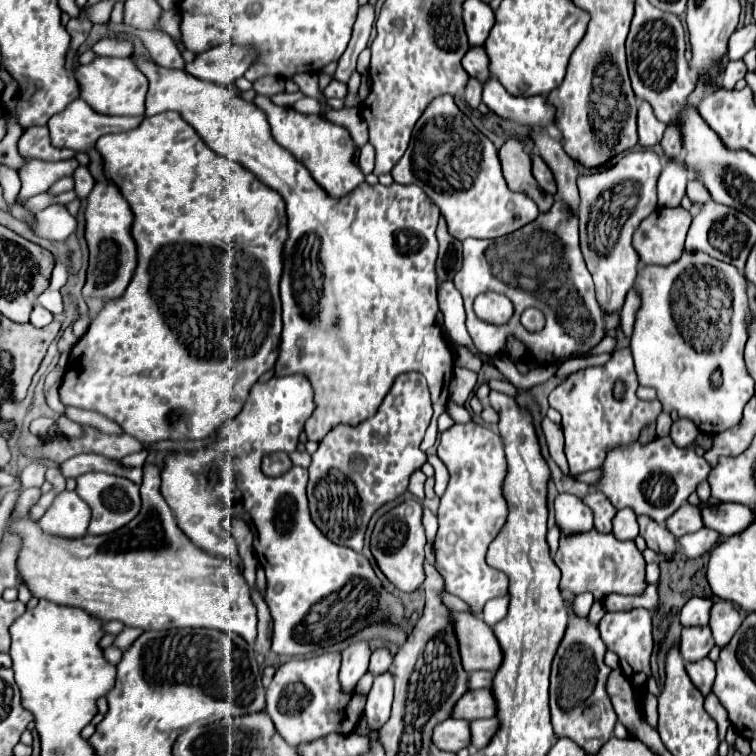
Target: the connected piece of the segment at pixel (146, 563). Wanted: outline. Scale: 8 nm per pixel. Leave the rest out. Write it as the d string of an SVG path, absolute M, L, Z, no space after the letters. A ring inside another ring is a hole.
M145 466L143 468L145 474L143 474L143 484L141 484L141 502L143 502L143 508L141 512L127 524L123 526L121 530L113 532L111 536L83 536L79 540L61 540L57 536L45 536L42 530L37 528L37 524L33 520L21 520L15 524L17 532L21 534L23 538L23 548L19 552L19 558L17 558L17 570L23 578L25 584L29 584L29 590L33 592L35 598L47 598L55 604L63 604L63 606L77 606L77 608L83 608L87 610L89 614L97 616L97 618L103 618L103 620L119 620L127 626L137 626L137 628L143 628L143 630L169 630L169 628L217 628L217 630L223 630L223 632L229 632L229 634L239 634L247 640L247 644L255 644L257 640L257 614L255 614L255 604L251 602L251 596L249 596L249 588L247 588L247 582L245 578L239 574L239 568L229 562L229 560L221 560L221 558L215 558L215 556L209 556L205 554L203 550L199 550L197 546L191 544L191 540L179 530L175 518L173 518L173 512L171 508L167 506L167 502L163 500L161 492L159 492L159 486L161 486L161 472L157 466Z

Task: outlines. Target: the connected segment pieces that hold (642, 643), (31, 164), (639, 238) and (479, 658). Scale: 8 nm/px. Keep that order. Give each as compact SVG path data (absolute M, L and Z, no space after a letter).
M635 608L629 612L607 612L599 622L601 640L607 650L613 650L619 656L621 670L629 678L635 688L643 688L647 678L651 676L651 652L653 652L653 636L651 636L651 614L643 608Z
M27 160L27 164L19 170L21 176L21 192L19 198L31 198L47 191L59 178L71 176L77 170L79 162L63 160L63 162L43 162L43 160Z
M655 208L635 232L633 246L645 264L673 264L685 250L685 238L689 232L691 214L689 210L677 208Z
M453 612L453 620L459 638L463 668L467 672L497 672L497 666L501 666L503 660L503 652L497 644L497 638L493 636L493 628L481 618L465 612Z

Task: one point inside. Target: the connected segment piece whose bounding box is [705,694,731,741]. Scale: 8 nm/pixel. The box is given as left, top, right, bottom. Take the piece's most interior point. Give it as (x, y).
(712, 705)

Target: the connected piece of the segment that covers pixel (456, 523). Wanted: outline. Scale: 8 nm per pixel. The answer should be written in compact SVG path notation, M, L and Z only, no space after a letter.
M475 422L453 424L449 430L441 432L437 456L443 460L443 464L447 466L447 470L451 474L449 486L447 486L447 490L441 498L441 506L439 506L439 532L435 538L437 570L445 578L445 590L449 594L459 596L463 602L467 602L471 606L471 610L479 616L483 606L487 604L487 600L505 596L509 590L509 578L503 572L489 568L485 564L487 546L491 544L491 540L497 538L497 532L505 526L505 520L509 514L509 506L503 496L503 482L507 476L507 460L505 460L505 452L503 452L503 442L501 442L499 434L493 432L493 436L491 436L489 428L479 426Z

